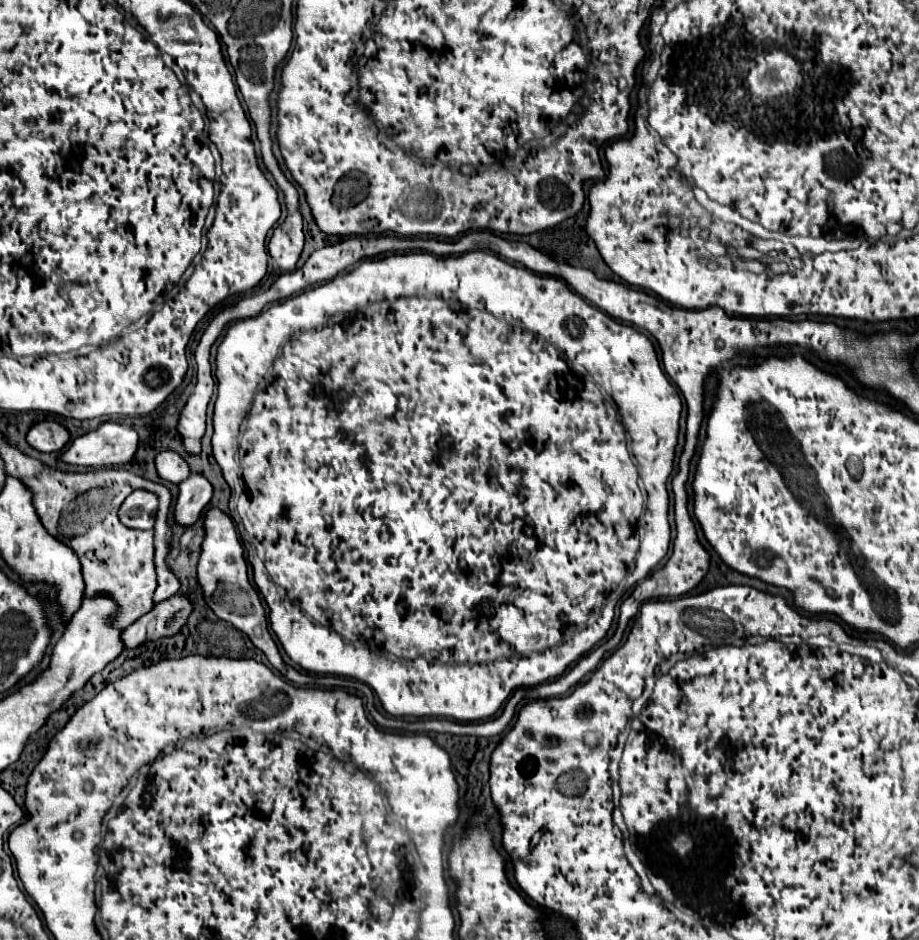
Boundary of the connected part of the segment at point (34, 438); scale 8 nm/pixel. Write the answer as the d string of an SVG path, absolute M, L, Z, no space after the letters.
M37 422L27 432L27 442L39 452L57 452L71 440L71 434L59 422Z

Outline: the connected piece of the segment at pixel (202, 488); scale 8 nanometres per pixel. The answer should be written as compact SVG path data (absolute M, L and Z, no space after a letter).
M195 472L187 480L179 482L179 496L175 508L177 522L185 526L195 524L203 508L207 508L207 504L211 502L211 498L213 498L213 486L203 474Z

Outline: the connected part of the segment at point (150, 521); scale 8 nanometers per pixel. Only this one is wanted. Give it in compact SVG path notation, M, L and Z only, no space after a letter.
M135 490L119 508L119 520L129 528L151 530L155 526L155 516L159 508L159 498L149 490Z

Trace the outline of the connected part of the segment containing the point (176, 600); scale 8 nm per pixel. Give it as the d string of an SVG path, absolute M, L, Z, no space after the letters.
M177 592L167 600L161 600L151 608L151 612L147 612L143 618L135 620L135 624L125 628L123 632L125 648L135 648L143 642L159 640L165 636L175 636L187 624L191 612L193 602L189 594Z

